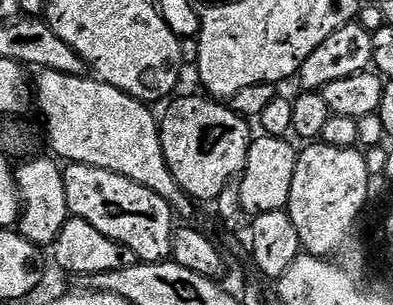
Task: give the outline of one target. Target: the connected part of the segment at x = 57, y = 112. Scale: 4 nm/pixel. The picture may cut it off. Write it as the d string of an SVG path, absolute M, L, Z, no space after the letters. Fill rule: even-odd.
M40 70L38 75L39 80L33 83L33 99L36 104L39 102L50 150L52 147L60 160L67 159L63 161L84 163L117 173L157 193L176 216L184 215L187 218L184 220L194 220L191 218L195 215L196 204L191 196L180 191L173 173L169 173L169 165L161 149L160 120L148 104L139 102L98 77L45 70Z

